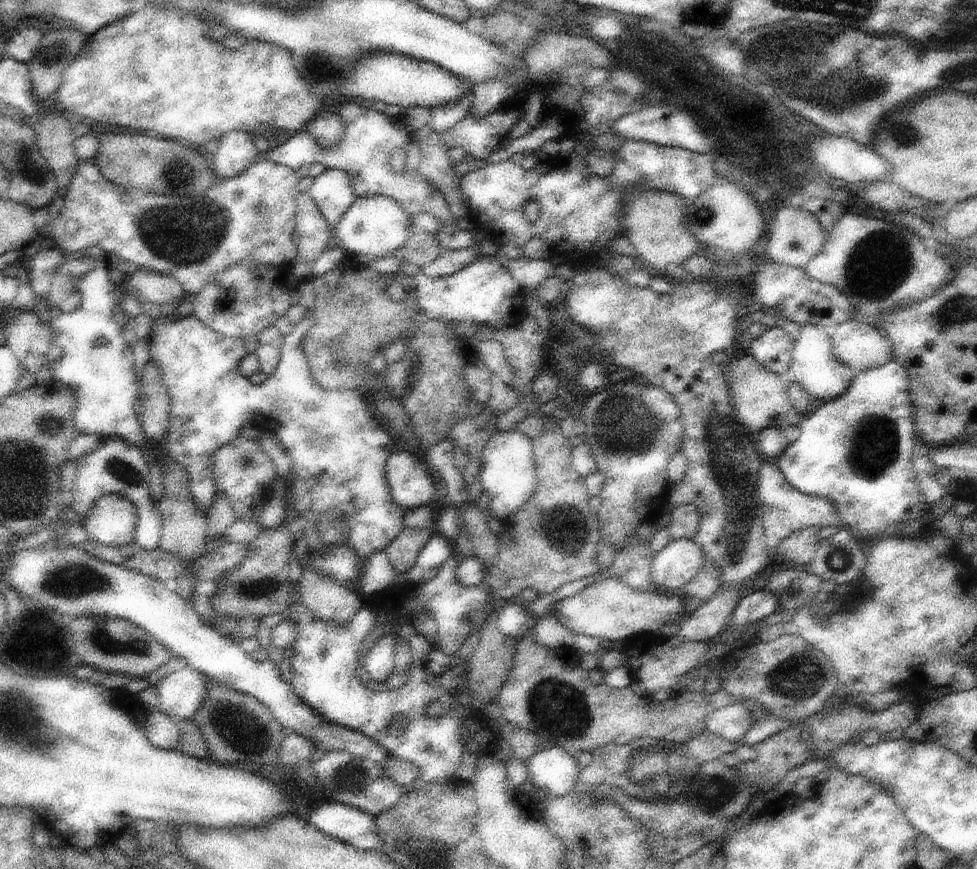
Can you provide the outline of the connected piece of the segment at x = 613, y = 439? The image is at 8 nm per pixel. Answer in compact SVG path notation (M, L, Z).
M630 379L624 384L616 384L614 388L604 388L601 392L592 394L579 416L586 423L587 429L584 435L593 452L597 469L605 478L603 489L599 494L602 502L597 516L602 529L603 542L608 542L616 548L612 566L608 568L606 574L620 578L624 584L632 586L638 592L653 590L652 564L656 554L651 551L651 542L640 540L638 530L642 522L644 524L651 522L658 526L664 520L666 498L670 488L668 467L676 454L682 452L682 438L684 438L684 422L680 406L676 404L674 396L668 394L664 388L639 379Z

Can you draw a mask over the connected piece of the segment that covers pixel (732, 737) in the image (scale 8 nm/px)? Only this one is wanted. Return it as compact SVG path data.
M733 702L720 709L715 708L706 716L706 731L738 744L742 743L742 739L757 720L742 703Z

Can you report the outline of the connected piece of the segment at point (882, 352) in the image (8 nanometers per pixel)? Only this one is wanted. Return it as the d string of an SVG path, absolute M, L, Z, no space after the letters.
M843 321L830 332L834 354L854 375L893 360L894 342L876 326Z

